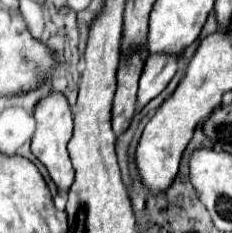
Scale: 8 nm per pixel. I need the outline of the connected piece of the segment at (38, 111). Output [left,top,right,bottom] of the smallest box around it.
[31,91,73,191]

